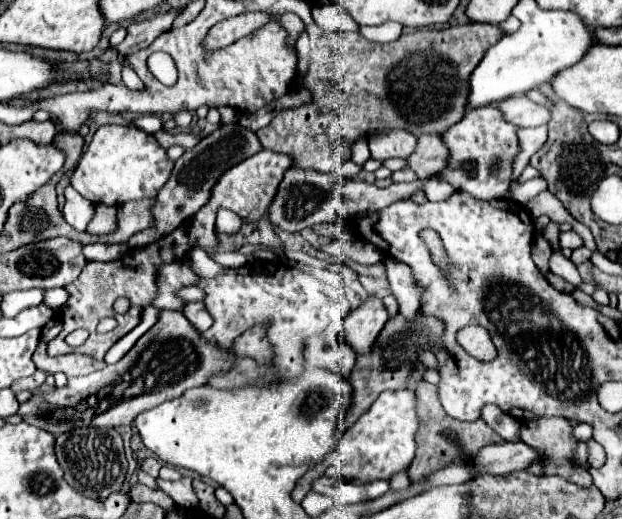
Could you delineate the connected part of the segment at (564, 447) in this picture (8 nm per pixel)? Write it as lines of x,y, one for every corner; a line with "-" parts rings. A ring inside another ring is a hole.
539,418
539,422
535,422
535,420
525,422
521,426
521,440
539,454
539,462
543,464
543,474
545,476
559,474
567,482
573,482
573,484
577,484
581,488
591,486
591,476
585,470
573,468
569,464
569,456
571,456
573,448
577,446
577,440
573,436
573,426
569,424
569,420
565,420
565,418

